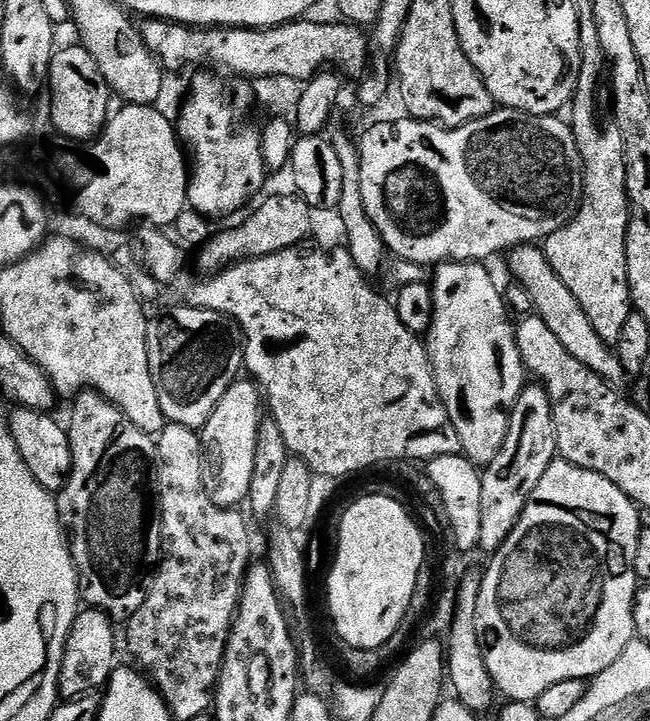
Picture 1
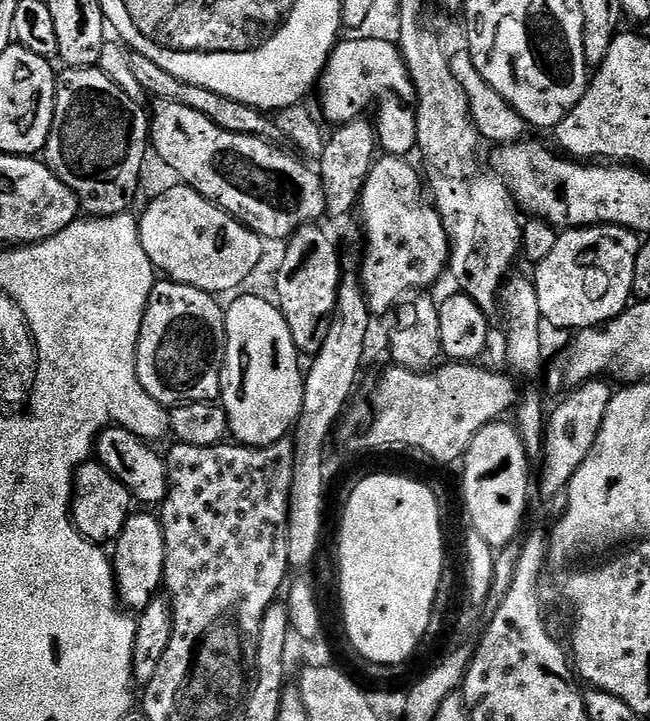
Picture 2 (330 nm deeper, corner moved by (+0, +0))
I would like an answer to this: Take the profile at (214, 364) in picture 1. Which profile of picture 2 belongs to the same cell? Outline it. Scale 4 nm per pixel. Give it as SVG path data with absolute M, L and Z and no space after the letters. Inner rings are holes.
M161 279L154 287L144 311L144 321L140 331L140 341L136 347L136 369L138 378L146 394L154 397L159 404L176 406L181 402L206 400L219 401L220 375L224 369L224 347L226 326L224 325L225 309L215 295L203 292L189 284L178 284L174 280Z

